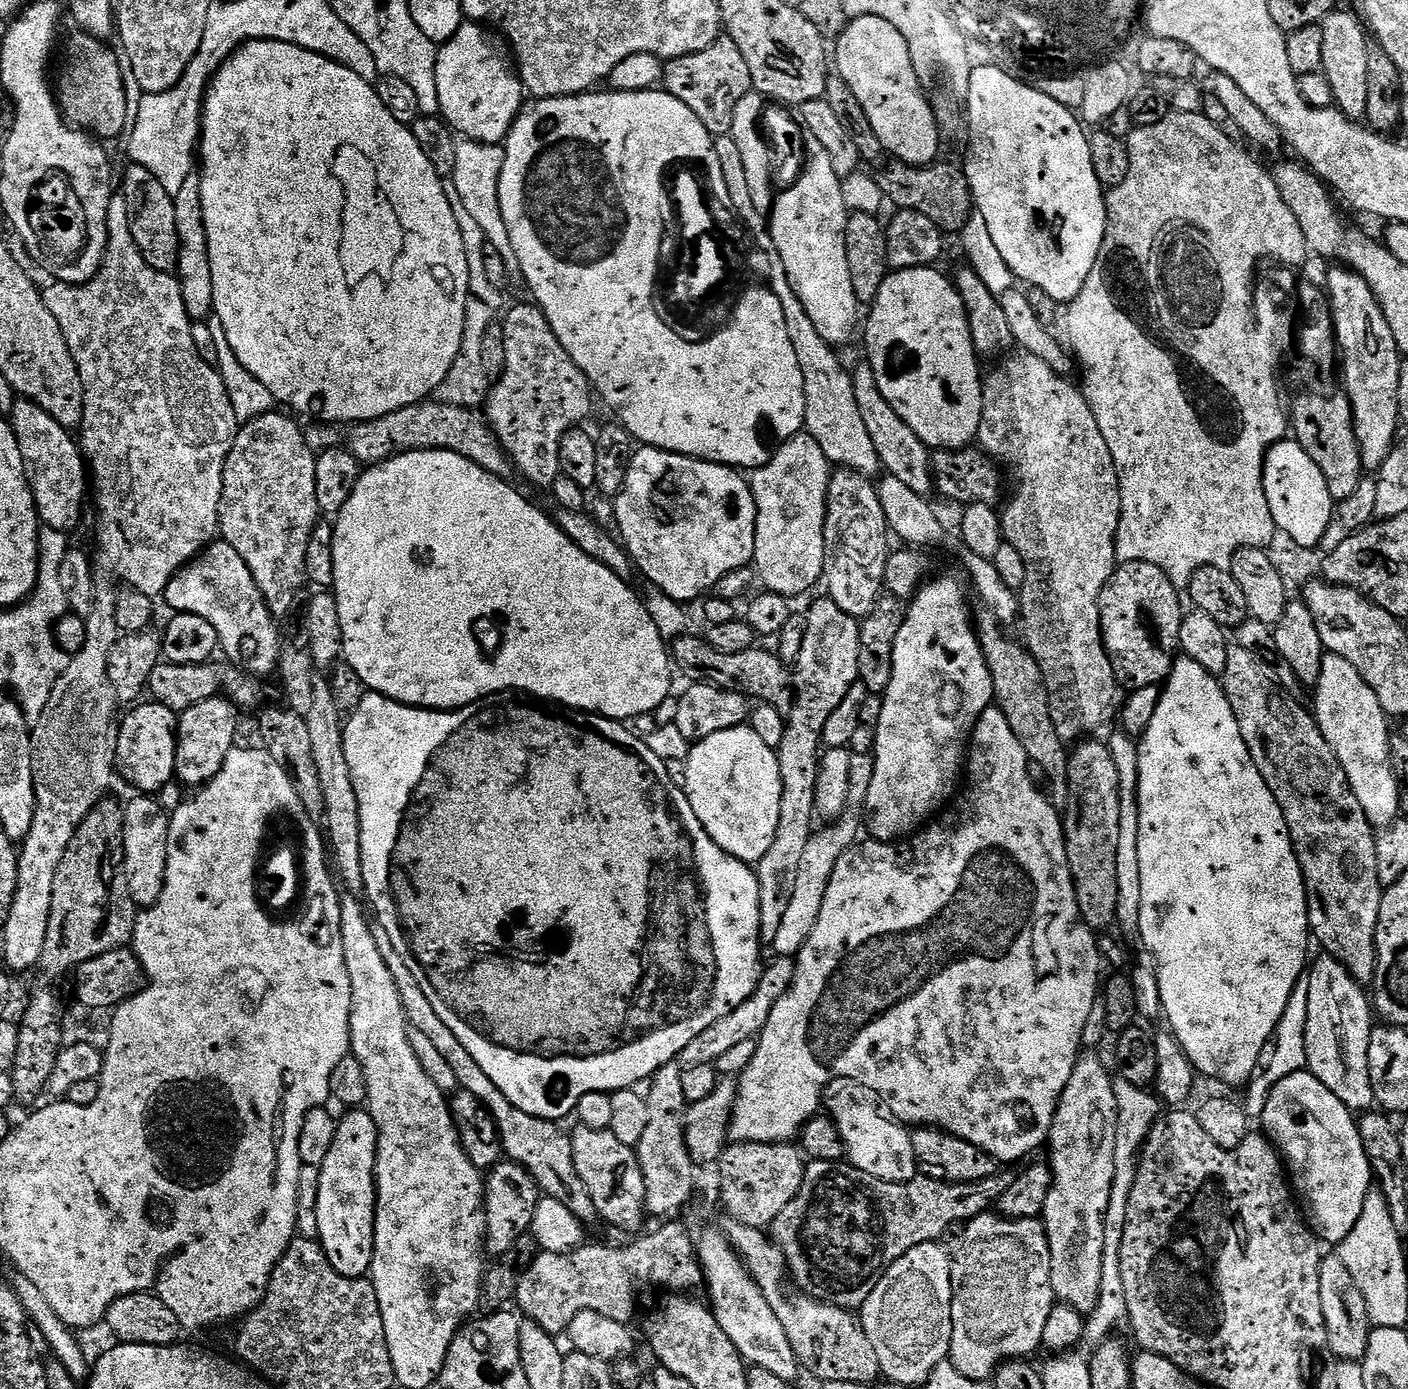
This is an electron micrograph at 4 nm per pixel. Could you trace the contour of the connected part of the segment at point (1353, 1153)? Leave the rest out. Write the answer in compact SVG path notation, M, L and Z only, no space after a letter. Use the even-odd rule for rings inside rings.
M1307 1070L1294 1074L1272 1088L1259 1119L1259 1123L1264 1124L1263 1135L1286 1165L1291 1187L1300 1191L1300 1196L1312 1215L1311 1231L1323 1243L1325 1240L1332 1246L1339 1246L1350 1234L1350 1230L1354 1230L1354 1225L1362 1214L1362 1202L1366 1202L1366 1194L1374 1187L1372 1168L1369 1166L1368 1156L1364 1153L1362 1132L1359 1127L1356 1129L1352 1120L1355 1120L1353 1113L1349 1112L1342 1102L1338 1102L1338 1098L1334 1098L1334 1094L1322 1087Z

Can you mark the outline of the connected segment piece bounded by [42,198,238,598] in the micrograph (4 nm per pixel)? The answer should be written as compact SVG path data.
M113 198L108 207L108 241L104 247L104 257L100 263L100 268L96 271L96 277L89 280L87 284L79 286L52 286L56 288L44 288L42 295L46 310L50 312L56 319L58 326L66 340L66 346L70 350L70 354L74 358L74 362L78 366L78 378L82 378L82 390L84 391L84 423L78 432L78 445L83 453L83 458L86 461L87 471L90 473L90 496L96 499L96 556L94 552L94 564L97 569L109 568L118 579L124 584L129 584L129 589L139 590L143 595L149 598L163 597L165 590L168 588L168 583L171 582L173 576L181 571L185 566L191 565L196 557L201 552L205 551L217 539L220 531L220 499L222 498L222 478L224 477L224 467L228 461L228 456L232 453L232 443L236 441L238 431L238 421L236 419L236 411L228 397L226 386L222 382L219 371L215 367L208 365L199 357L198 350L194 346L194 334L192 333L194 324L188 319L188 311L180 297L179 283L170 281L171 279L162 278L161 273L155 272L150 266L146 266L146 262L142 258L142 254L138 250L138 246L134 246L134 238L130 234L130 222L128 221L128 211L126 204L122 198Z

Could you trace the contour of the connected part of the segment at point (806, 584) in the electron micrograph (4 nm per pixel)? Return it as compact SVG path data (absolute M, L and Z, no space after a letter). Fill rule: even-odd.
M805 432L793 440L785 441L776 450L774 463L769 465L767 471L756 471L751 475L750 487L756 508L753 563L765 591L791 598L806 593L816 582L818 584L821 581L825 564L825 510L828 507L831 477L831 464L822 454L821 447Z

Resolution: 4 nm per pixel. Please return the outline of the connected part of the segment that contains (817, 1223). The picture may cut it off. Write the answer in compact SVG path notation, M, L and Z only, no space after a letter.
M828 1172L825 1176L816 1176L805 1179L803 1186L798 1190L798 1194L790 1202L790 1206L786 1206L786 1210L782 1210L782 1214L778 1216L776 1221L770 1226L770 1236L777 1248L784 1255L784 1263L787 1271L790 1273L790 1280L797 1284L802 1291L808 1296L813 1296L813 1301L823 1302L825 1305L834 1307L839 1310L859 1310L863 1308L866 1301L870 1298L870 1294L874 1290L874 1286L878 1286L878 1282L888 1273L888 1268L894 1266L894 1262L898 1262L903 1256L915 1253L923 1244L928 1244L931 1240L936 1240L939 1236L944 1236L959 1220L976 1220L988 1207L992 1208L997 1203L1000 1196L1003 1195L1006 1187L1005 1181L1000 1178L988 1178L983 1182L968 1184L964 1187L947 1188L949 1185L944 1182L937 1182L927 1178L917 1178L911 1180L909 1184L889 1187L887 1190L880 1190L877 1196L871 1196L864 1188L859 1188L854 1181L848 1176L835 1176L834 1173Z

